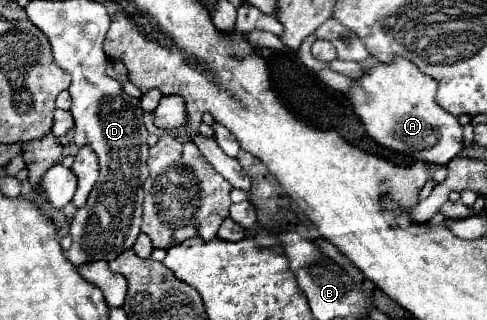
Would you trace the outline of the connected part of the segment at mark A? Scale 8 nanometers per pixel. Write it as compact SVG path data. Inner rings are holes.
M395 59L395 63L375 65L363 79L355 81L349 91L355 113L363 121L367 133L383 147L423 159L435 165L447 165L463 149L463 127L457 117L443 111L437 101L437 83L433 77L421 73L415 63Z

